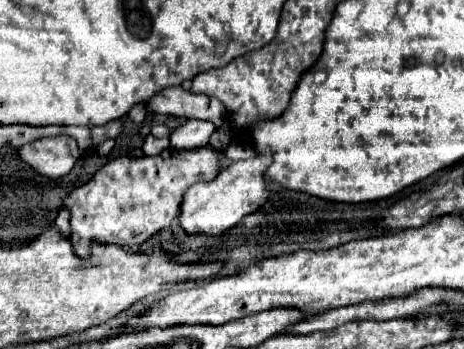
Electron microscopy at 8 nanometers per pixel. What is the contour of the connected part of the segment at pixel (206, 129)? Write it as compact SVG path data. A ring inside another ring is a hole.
M187 120L171 134L171 146L177 150L199 150L209 143L215 124L207 120Z

